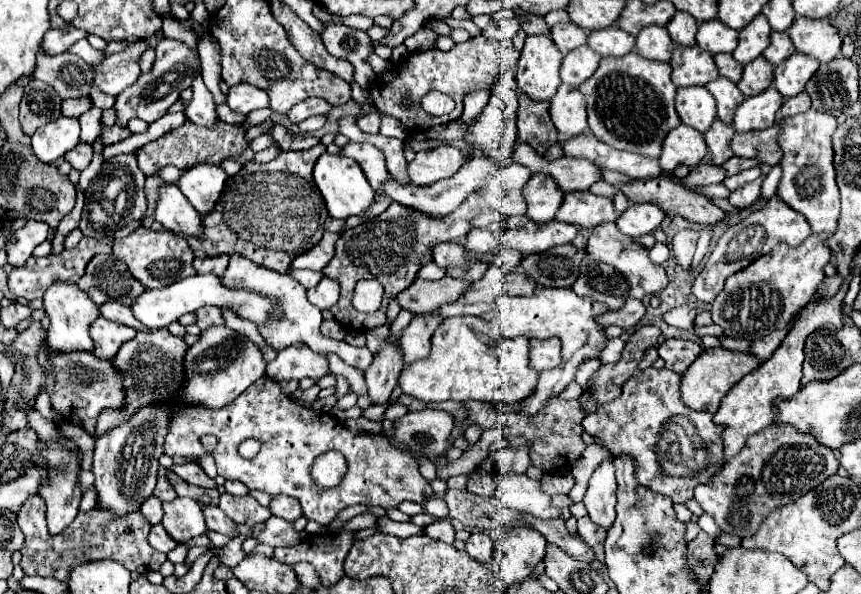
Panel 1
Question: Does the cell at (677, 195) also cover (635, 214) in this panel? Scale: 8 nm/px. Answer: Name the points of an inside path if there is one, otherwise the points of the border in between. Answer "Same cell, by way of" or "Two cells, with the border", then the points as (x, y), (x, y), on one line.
Two cells, with the border (631, 204), (654, 204), (657, 205), (662, 211), (664, 211), (666, 215)

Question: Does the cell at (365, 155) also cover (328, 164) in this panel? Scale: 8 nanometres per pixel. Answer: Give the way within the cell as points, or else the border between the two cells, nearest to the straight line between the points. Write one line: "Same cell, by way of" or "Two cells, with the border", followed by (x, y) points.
Two cells, with the border (340, 154), (358, 162), (364, 175), (368, 178), (371, 188), (377, 192)

